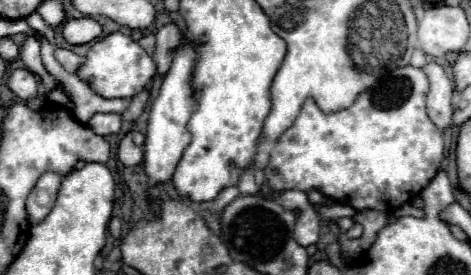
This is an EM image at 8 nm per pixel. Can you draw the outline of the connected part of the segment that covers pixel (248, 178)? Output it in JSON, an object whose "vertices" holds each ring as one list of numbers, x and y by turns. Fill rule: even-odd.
{"vertices":[[252,166,252,168,248,168,248,170,242,174,238,188,240,188,240,192,242,192,242,194,260,194,258,186,254,184,254,166]]}

